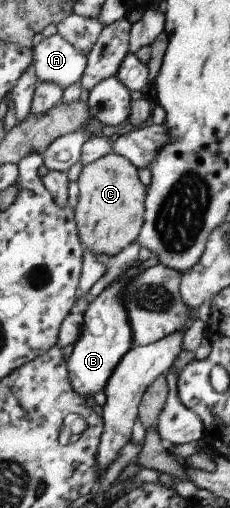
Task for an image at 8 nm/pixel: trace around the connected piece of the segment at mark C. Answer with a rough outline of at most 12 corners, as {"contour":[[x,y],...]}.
{"contour":[[114,150],[84,166],[75,219],[113,259],[141,235],[148,186]]}

